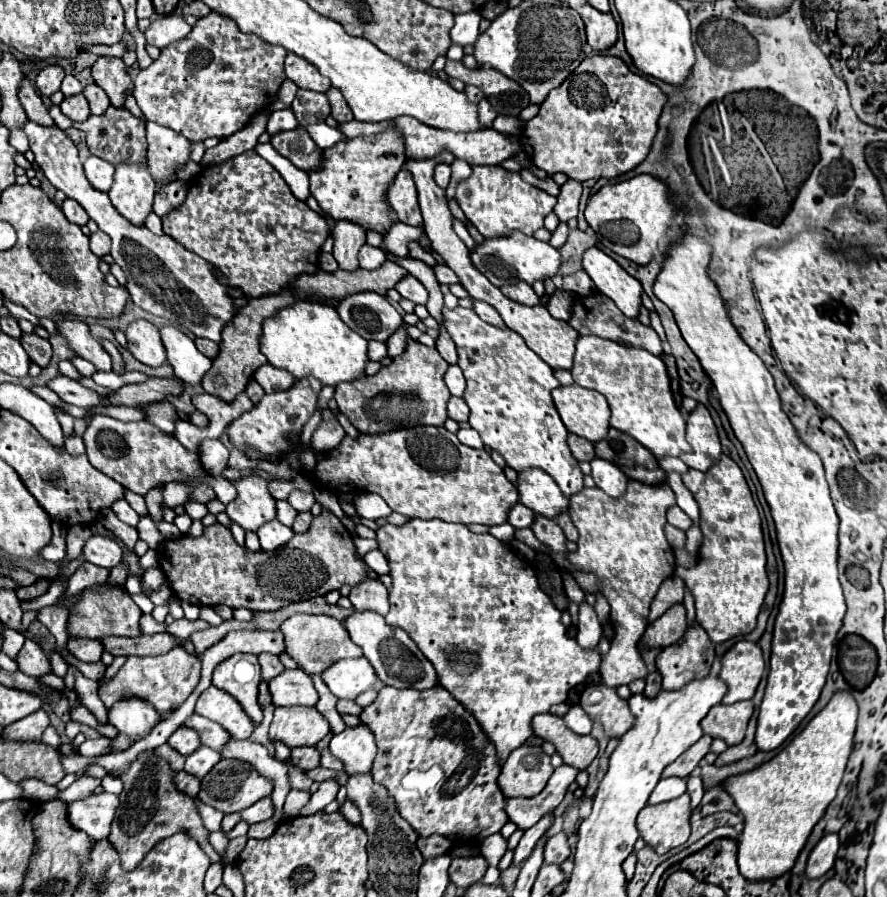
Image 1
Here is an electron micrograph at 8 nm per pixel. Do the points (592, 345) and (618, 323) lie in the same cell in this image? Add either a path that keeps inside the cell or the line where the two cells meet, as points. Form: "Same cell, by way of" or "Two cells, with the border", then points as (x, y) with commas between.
Two cells, with the border (580, 335), (597, 335), (604, 339), (614, 340), (625, 346), (645, 349), (647, 352), (661, 357)

